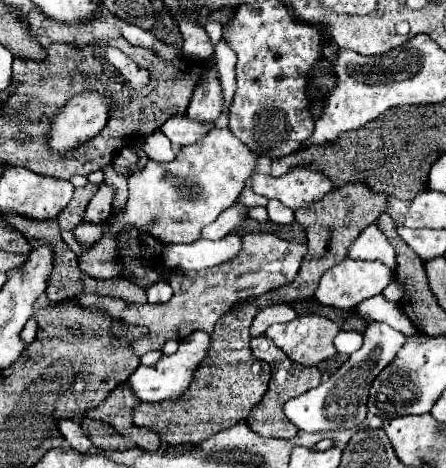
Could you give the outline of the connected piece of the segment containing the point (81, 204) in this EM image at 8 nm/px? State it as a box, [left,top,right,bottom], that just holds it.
[58,184,98,230]

